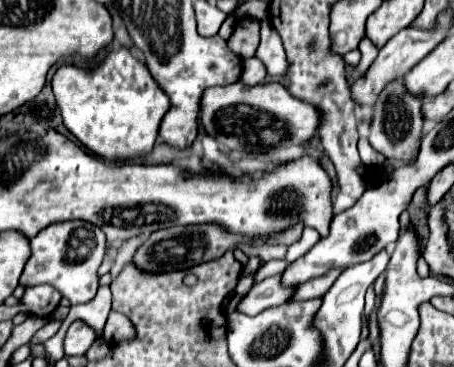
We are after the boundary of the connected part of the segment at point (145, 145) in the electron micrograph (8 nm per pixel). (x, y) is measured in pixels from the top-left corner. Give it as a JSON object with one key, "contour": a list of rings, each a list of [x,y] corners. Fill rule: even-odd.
{"contour":[[[129,48],[109,52],[99,66],[91,70],[73,64],[59,66],[51,86],[65,128],[91,152],[105,160],[123,160],[153,150],[159,124],[169,110],[169,96],[165,96],[147,66],[137,60]]]}

